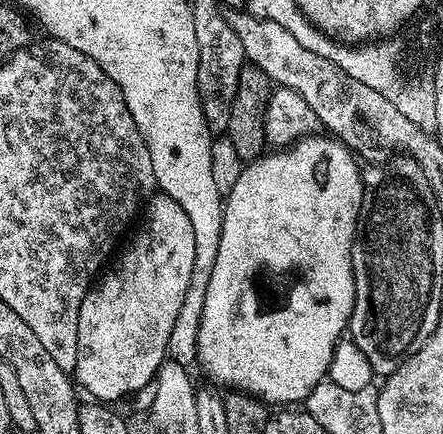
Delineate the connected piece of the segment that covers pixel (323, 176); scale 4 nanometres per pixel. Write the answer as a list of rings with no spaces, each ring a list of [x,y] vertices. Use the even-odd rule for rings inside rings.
[[[321,136],[302,137],[300,141],[294,141],[288,147],[278,148],[273,154],[270,152],[268,155],[262,155],[242,168],[239,179],[235,179],[235,187],[231,187],[231,191],[223,197],[219,255],[215,255],[215,267],[211,267],[211,283],[207,283],[207,299],[203,299],[196,364],[201,365],[202,371],[214,381],[210,381],[214,386],[227,385],[225,387],[230,390],[248,393],[273,407],[289,407],[292,406],[289,405],[292,401],[304,402],[305,397],[311,395],[313,388],[326,380],[333,351],[346,332],[355,299],[353,235],[357,231],[357,219],[361,216],[361,204],[367,192],[367,185],[363,177],[361,181],[362,166],[349,146],[341,144],[332,136]]]

